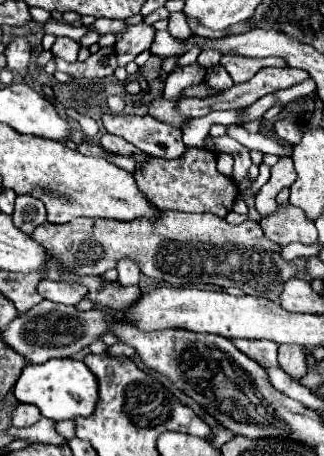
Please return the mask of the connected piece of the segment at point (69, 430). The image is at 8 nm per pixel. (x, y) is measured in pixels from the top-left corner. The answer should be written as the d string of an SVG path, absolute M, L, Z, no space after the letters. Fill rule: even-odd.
M57 421L55 431L59 435L63 435L65 439L73 439L75 437L75 423L73 421Z

